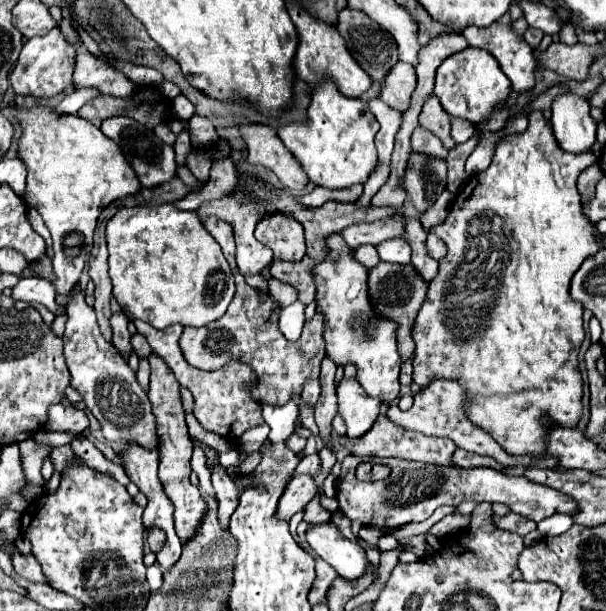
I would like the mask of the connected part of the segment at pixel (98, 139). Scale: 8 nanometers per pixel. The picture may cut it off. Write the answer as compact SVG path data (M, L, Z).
M42 105L16 109L16 113L24 127L18 157L24 159L28 167L24 201L38 209L52 233L52 263L56 273L56 281L52 283L56 285L56 293L68 295L78 283L92 249L92 235L102 209L116 199L136 195L142 185L120 147L90 121L78 115L56 117L54 109Z

